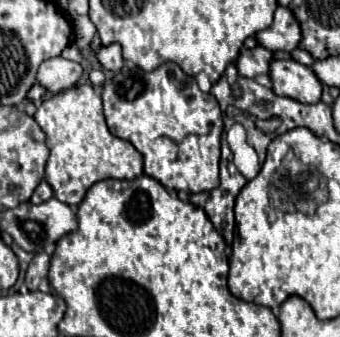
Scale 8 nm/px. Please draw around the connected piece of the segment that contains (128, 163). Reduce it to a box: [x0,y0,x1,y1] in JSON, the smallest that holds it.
[33,85,143,205]

